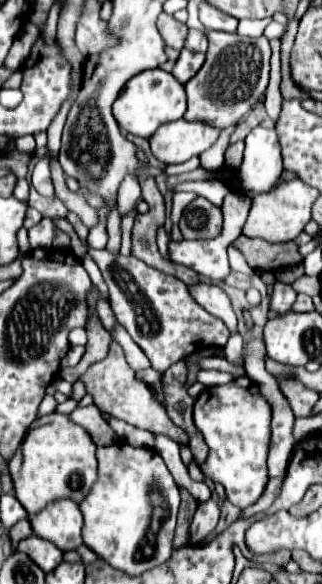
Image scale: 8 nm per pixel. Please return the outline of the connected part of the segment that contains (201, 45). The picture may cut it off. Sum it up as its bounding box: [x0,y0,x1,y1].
[184,28,207,52]

